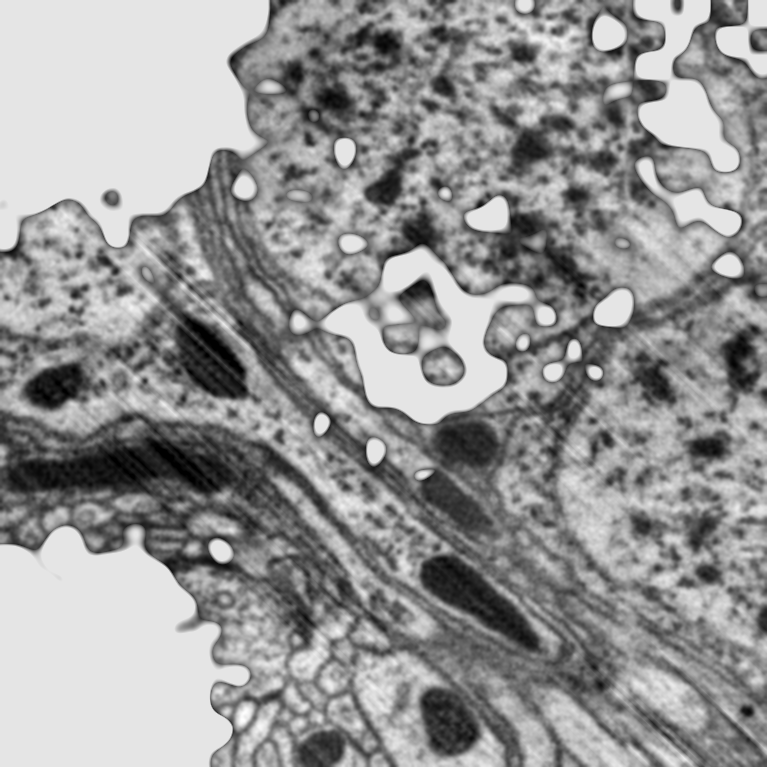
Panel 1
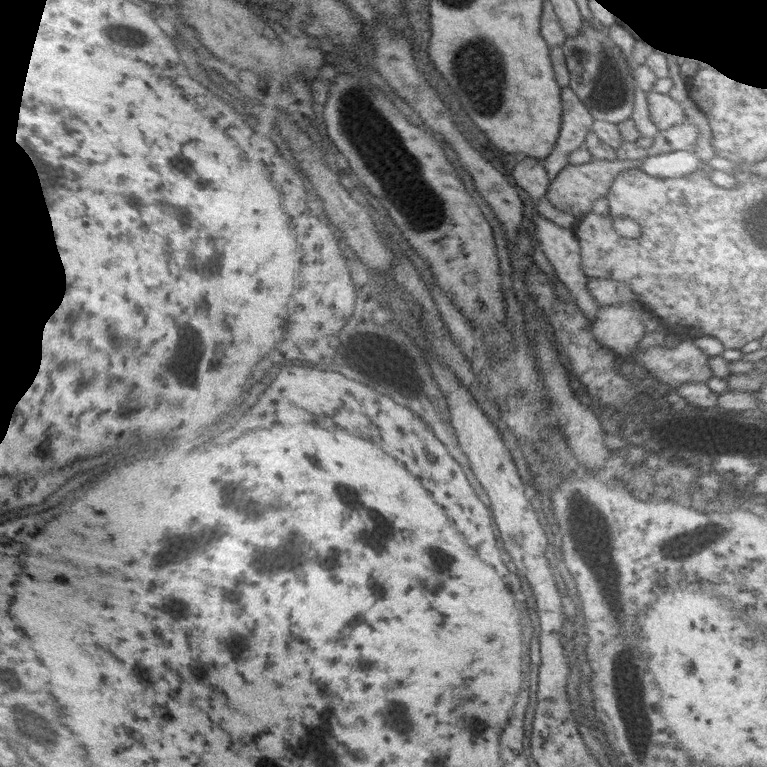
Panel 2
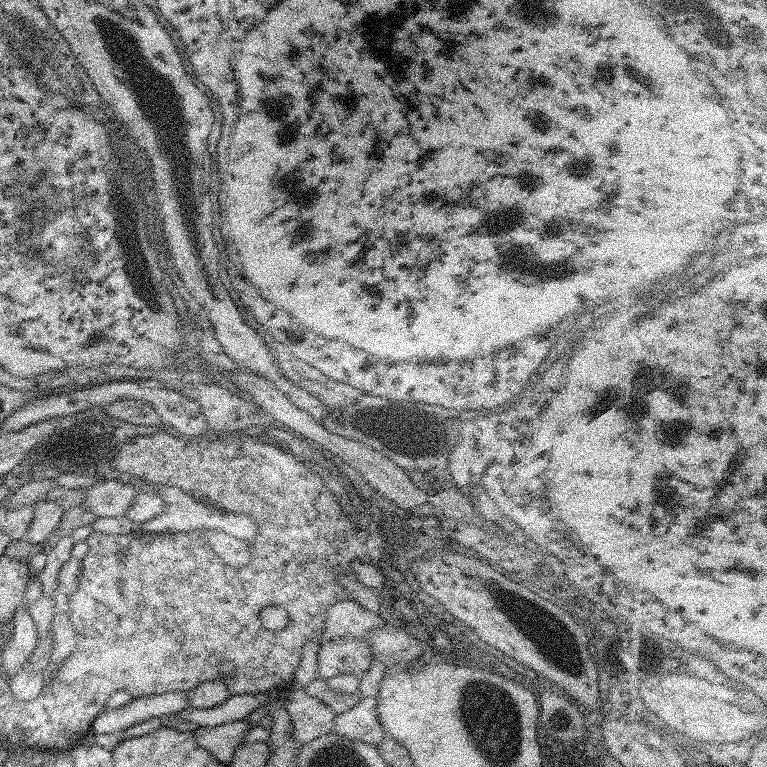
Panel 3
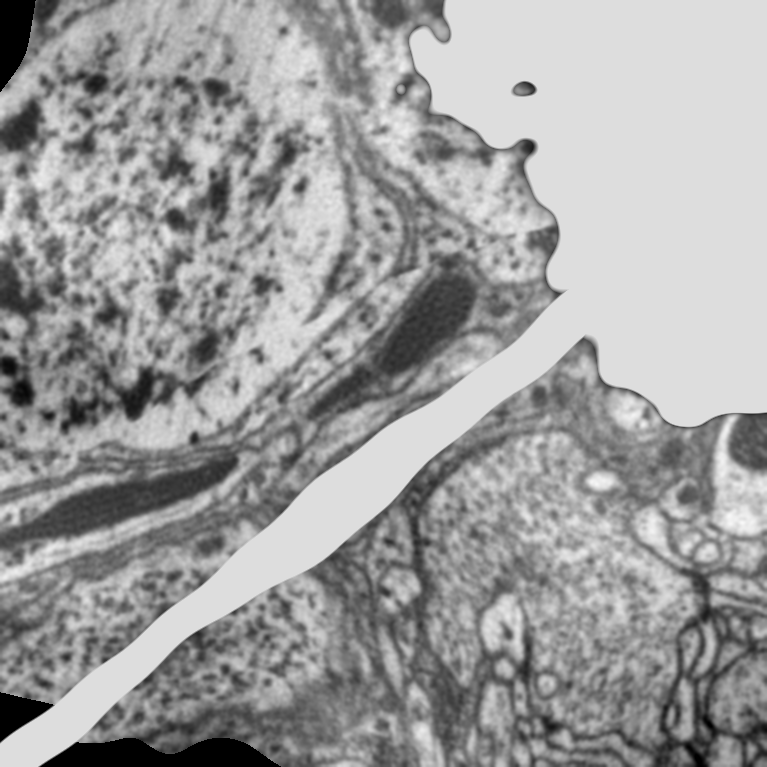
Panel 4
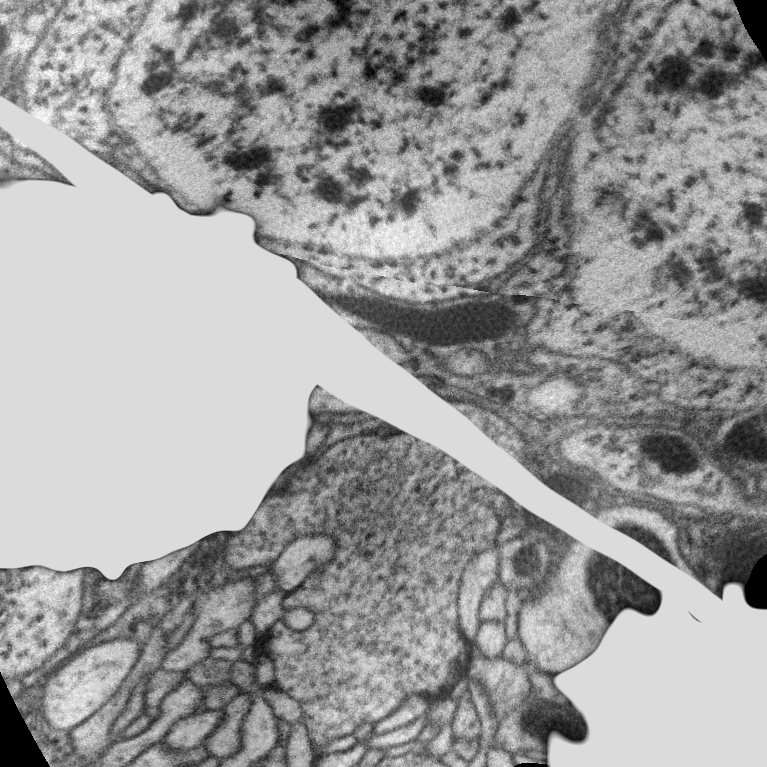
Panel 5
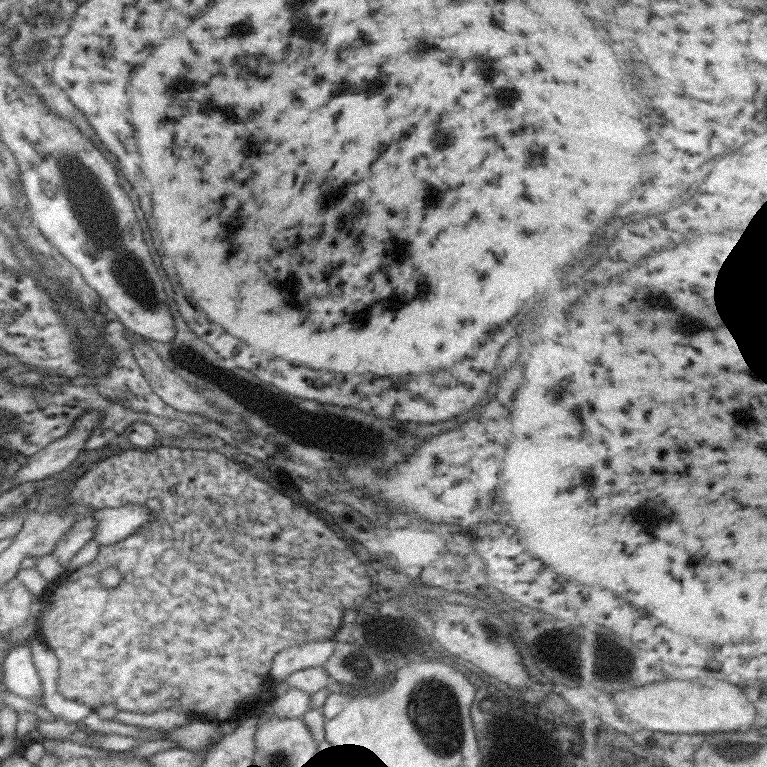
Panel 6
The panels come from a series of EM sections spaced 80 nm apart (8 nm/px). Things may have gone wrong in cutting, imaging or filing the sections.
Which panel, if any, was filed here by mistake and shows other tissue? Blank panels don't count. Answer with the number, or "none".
none

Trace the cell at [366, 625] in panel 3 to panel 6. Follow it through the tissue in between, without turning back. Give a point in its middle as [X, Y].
[314, 653]

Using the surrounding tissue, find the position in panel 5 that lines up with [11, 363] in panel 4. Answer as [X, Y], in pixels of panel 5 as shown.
[171, 52]

